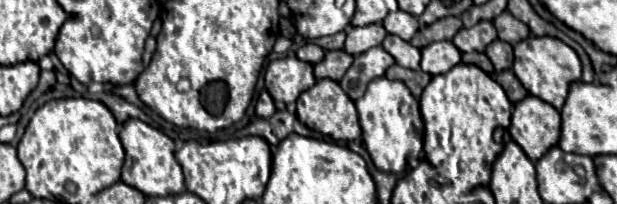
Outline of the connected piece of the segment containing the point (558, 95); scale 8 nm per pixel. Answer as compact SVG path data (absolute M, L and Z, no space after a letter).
M532 35L514 45L514 57L516 59L514 59L512 71L516 73L520 83L528 89L528 93L544 99L556 109L562 109L570 83L578 81L582 73L582 65L580 65L576 51L556 37L534 37Z

